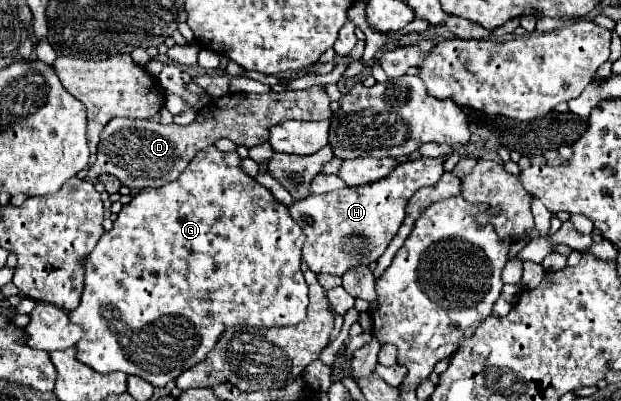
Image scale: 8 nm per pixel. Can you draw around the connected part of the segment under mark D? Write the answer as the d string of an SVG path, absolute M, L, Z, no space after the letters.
M311 86L299 92L267 92L267 94L227 94L223 98L211 100L201 108L195 120L187 126L169 124L163 126L155 120L131 120L113 118L103 134L97 148L97 162L89 168L87 176L97 178L101 174L117 176L131 190L141 190L145 186L159 188L185 170L185 166L195 158L197 152L205 150L219 138L229 138L237 146L257 146L269 140L269 128L285 120L327 120L331 118L329 96L323 86Z

